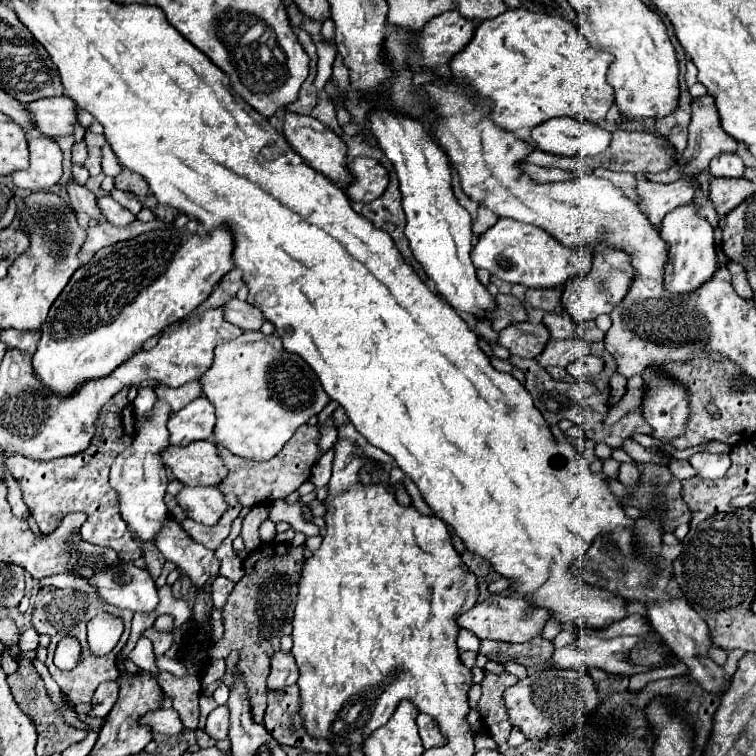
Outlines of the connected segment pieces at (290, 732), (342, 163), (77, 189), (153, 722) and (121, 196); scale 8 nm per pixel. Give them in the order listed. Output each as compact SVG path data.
M298 684L286 686L284 690L268 690L268 706L264 716L264 726L276 742L286 746L298 746L308 752L328 754L332 744L328 740L318 740L306 734L304 720L300 716L300 692Z
M286 112L284 136L290 142L290 146L302 156L302 160L308 166L312 166L316 172L324 174L328 180L332 180L334 184L340 184L340 186L348 186L348 182L352 182L352 176L348 174L348 166L346 166L346 142L338 134L334 134L330 128L326 128L322 122L318 122L316 118L310 118L310 116Z
M76 180L68 182L66 186L68 190L68 200L70 200L70 206L76 210L76 212L86 212L90 218L102 222L104 216L100 214L98 206L96 206L96 196L82 184L78 184Z
M168 708L168 710L154 710L154 712L148 712L144 716L144 722L148 726L154 728L154 732L160 732L160 734L178 734L184 730L178 714L174 708Z
M112 190L110 192L110 196L120 204L120 206L124 206L124 208L128 208L132 214L138 214L140 212L140 208L142 208L142 204L140 204L140 200L132 194L132 192L122 192L122 190Z

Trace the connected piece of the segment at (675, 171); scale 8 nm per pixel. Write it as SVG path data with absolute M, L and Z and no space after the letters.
M704 94L700 98L694 98L692 100L692 120L690 120L690 140L688 140L688 148L684 150L684 156L680 154L678 156L678 168L670 168L666 172L660 172L660 174L648 174L648 178L652 182L660 182L660 184L668 184L668 182L676 182L682 174L686 176L694 176L698 172L702 172L704 168L708 168L710 160L720 156L720 154L728 154L728 152L736 152L738 148L738 142L728 136L722 126L720 126L720 118L718 118L718 110L716 110L716 104L714 104L714 98L710 94Z

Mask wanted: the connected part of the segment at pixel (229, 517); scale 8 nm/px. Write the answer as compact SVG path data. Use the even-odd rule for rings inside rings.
M226 494L226 502L230 504L230 512L226 512L216 526L204 526L204 524L198 524L198 522L186 518L186 520L182 522L182 528L184 528L196 542L204 544L204 546L210 548L210 550L216 550L216 548L222 544L222 540L230 534L232 520L234 520L234 518L240 514L240 510L242 510L242 504L238 502L238 498L236 498L234 494Z

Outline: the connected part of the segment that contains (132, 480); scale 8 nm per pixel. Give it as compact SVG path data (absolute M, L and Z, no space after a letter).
M156 400L154 408L138 424L134 442L120 456L116 456L112 470L110 470L110 486L118 494L122 520L130 526L130 530L136 530L136 534L142 542L152 542L156 532L164 526L164 522L168 518L168 508L164 504L168 478L166 478L166 468L164 468L164 460L162 460L162 450L170 446L168 430L166 430L170 412L172 410L166 402Z

